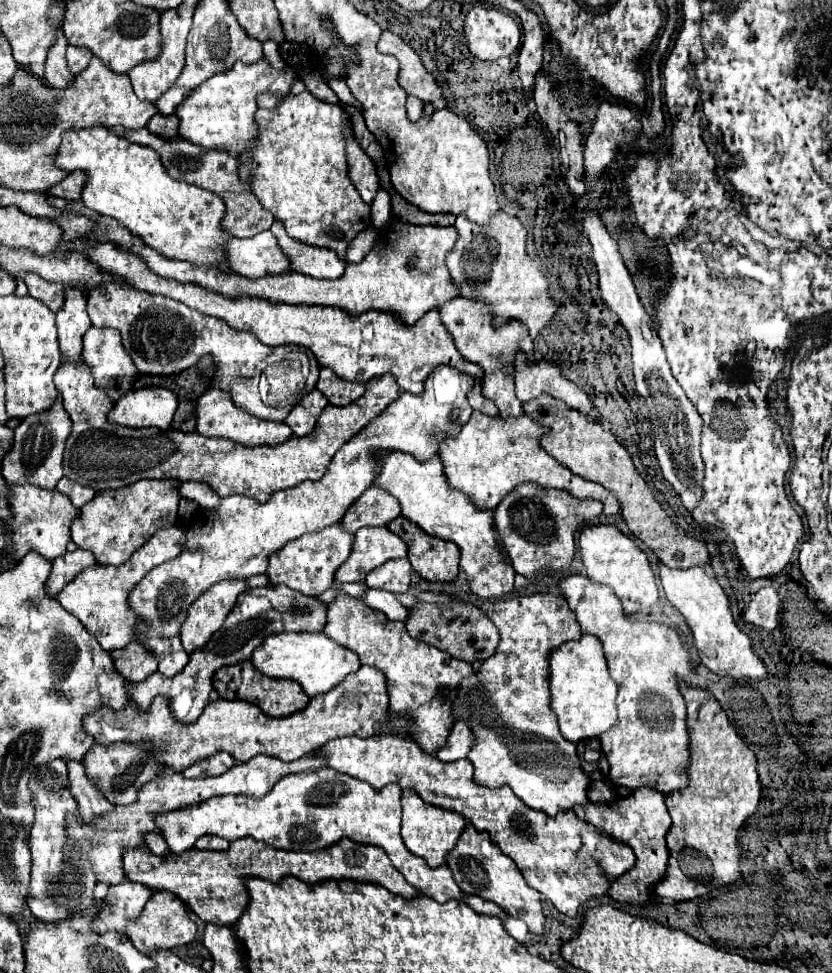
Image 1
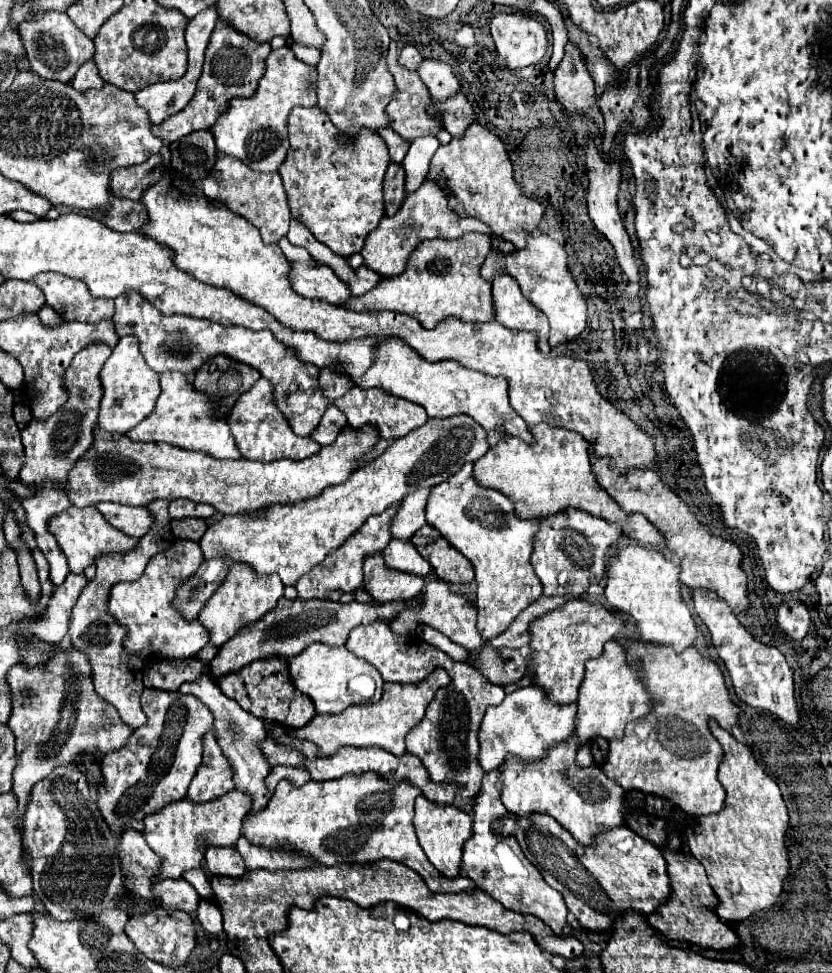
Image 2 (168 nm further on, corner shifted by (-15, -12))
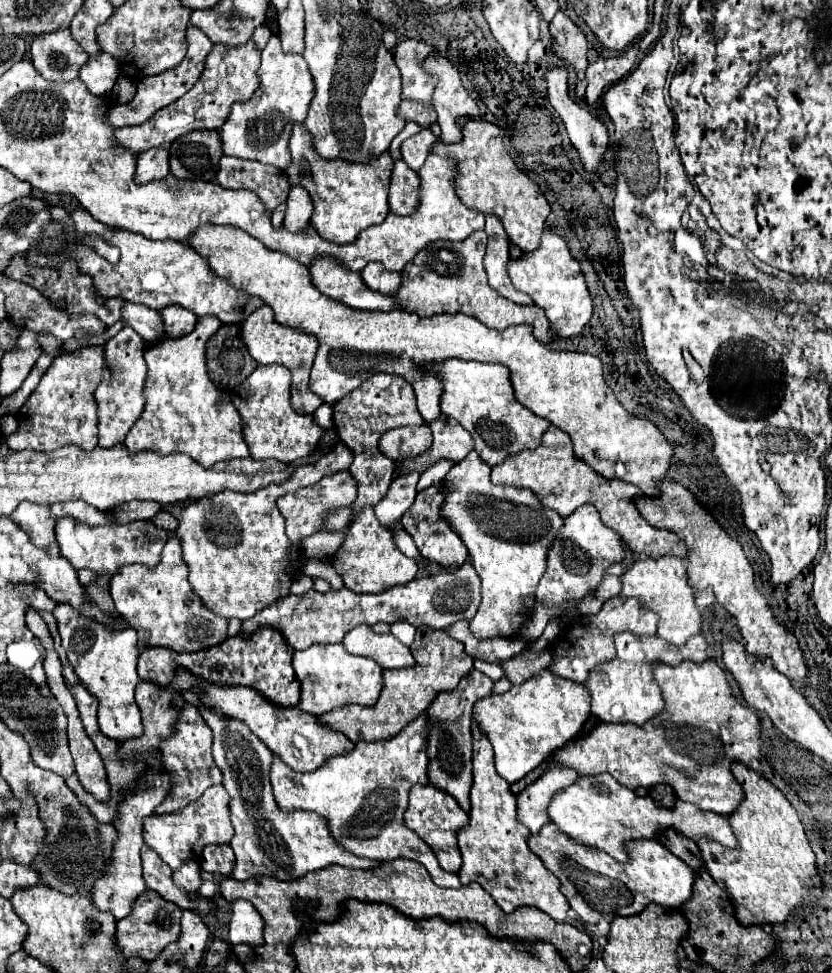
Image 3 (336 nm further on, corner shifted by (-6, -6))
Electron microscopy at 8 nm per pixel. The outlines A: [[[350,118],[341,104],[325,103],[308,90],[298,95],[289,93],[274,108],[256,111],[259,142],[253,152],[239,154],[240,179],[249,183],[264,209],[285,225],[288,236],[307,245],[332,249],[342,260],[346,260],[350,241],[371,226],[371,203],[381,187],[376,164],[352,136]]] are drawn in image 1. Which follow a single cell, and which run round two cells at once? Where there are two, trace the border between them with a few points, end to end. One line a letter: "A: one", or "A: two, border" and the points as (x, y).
A: two, border (351, 133), (347, 131), (344, 134), (346, 137), (348, 175), (359, 196), (370, 206)

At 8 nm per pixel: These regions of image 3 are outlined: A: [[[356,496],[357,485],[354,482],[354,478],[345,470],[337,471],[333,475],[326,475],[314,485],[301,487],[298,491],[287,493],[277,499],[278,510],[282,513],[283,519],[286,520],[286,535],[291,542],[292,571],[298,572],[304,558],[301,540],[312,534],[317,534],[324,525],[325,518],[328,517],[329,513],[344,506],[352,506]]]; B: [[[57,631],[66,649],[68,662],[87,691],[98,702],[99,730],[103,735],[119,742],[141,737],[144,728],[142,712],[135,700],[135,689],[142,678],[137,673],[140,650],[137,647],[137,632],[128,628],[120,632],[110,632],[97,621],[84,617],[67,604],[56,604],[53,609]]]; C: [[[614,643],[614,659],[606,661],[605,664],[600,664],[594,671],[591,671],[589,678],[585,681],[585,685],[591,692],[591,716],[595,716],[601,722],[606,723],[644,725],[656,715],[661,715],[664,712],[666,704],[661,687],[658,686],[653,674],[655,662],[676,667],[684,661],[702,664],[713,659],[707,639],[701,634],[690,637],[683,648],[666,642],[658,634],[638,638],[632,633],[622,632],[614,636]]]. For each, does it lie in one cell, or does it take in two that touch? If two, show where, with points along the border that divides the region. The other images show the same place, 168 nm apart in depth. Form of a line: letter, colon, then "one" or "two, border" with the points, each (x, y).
A: one
B: one
C: one

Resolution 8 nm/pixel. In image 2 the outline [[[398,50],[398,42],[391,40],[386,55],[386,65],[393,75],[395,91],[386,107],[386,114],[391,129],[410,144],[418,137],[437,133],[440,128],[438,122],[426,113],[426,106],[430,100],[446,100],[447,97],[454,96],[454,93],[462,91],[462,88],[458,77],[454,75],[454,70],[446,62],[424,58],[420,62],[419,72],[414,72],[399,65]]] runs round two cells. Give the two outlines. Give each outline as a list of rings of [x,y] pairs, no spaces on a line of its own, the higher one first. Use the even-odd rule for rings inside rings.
[[[391,40],[386,55],[386,65],[393,75],[395,91],[392,93],[391,102],[386,107],[386,114],[391,129],[410,144],[418,137],[437,133],[440,127],[438,122],[426,113],[426,106],[431,100],[429,88],[421,81],[418,72],[399,65],[398,50],[398,42]]]
[[[424,58],[420,62],[418,74],[421,81],[429,88],[431,99],[446,100],[447,97],[454,96],[454,93],[462,91],[458,77],[446,62]]]

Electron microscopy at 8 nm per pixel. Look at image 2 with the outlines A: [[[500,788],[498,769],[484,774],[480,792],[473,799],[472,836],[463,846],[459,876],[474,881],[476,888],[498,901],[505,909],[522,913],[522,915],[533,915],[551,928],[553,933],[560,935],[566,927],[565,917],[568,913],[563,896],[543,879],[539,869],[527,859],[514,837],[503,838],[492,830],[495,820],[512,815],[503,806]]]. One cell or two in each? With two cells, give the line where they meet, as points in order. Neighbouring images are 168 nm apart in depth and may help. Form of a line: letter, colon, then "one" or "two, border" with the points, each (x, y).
A: one

